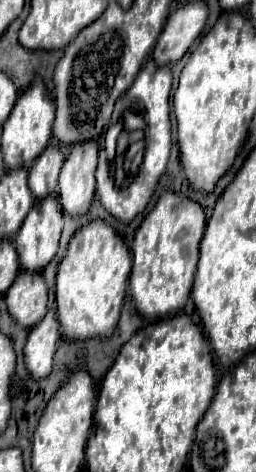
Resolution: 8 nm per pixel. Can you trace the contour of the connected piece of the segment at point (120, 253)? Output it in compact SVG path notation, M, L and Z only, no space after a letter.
M94 220L72 236L56 276L56 312L66 340L112 336L124 304L130 266L128 248L106 222Z

